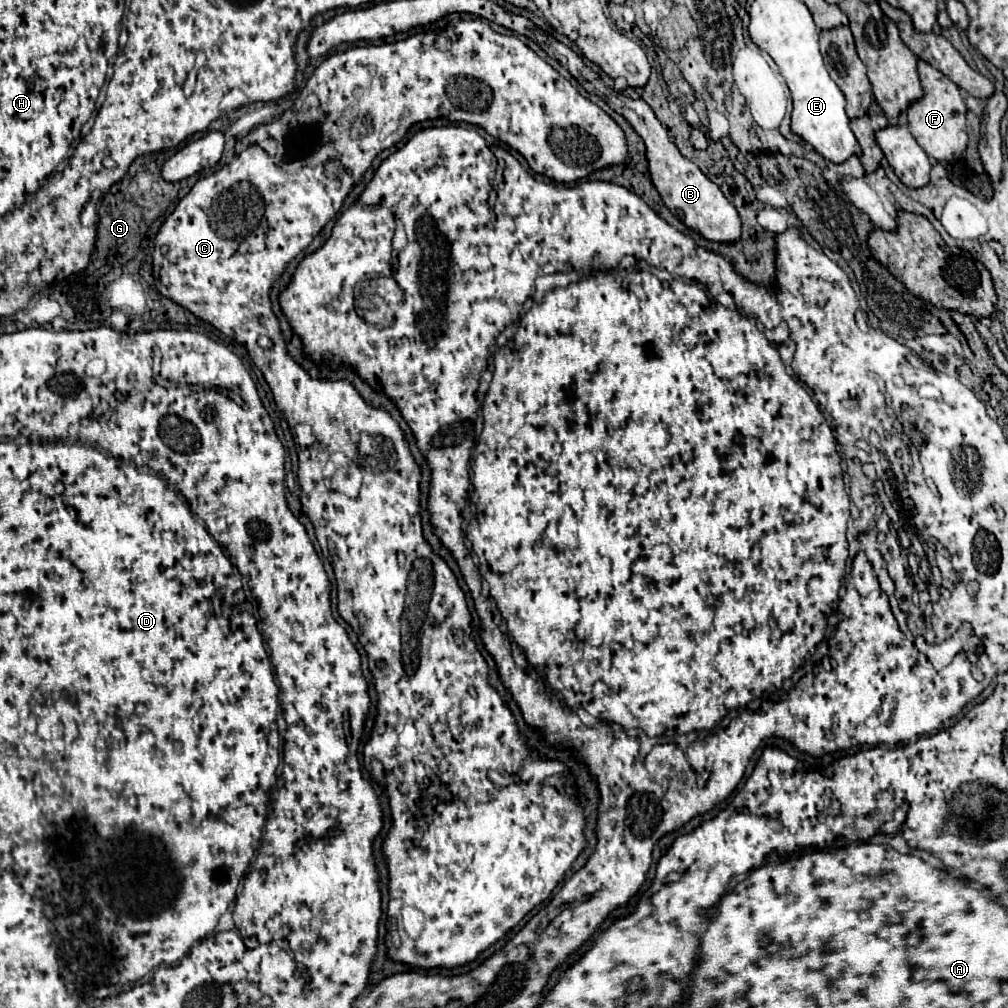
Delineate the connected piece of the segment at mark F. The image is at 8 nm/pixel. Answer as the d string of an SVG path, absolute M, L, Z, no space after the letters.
M918 62L918 74L922 82L924 96L908 108L908 126L916 142L924 148L924 152L934 158L936 162L956 162L962 158L968 146L968 132L966 132L966 104L960 88L940 74L936 68L928 66L926 62Z

